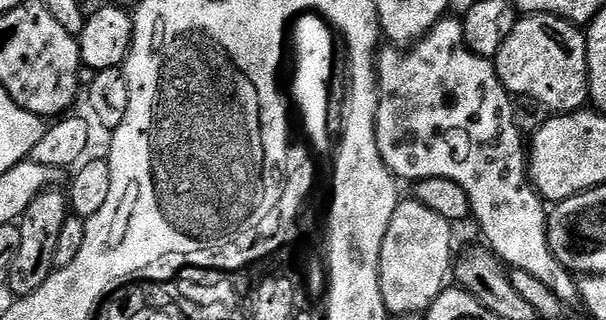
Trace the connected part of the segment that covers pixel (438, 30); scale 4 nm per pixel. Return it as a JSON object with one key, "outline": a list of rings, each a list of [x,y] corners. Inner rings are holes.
{"outline":[[[452,19],[439,20],[407,50],[400,46],[384,46],[377,51],[376,86],[380,89],[376,111],[378,150],[393,176],[401,181],[450,178],[450,182],[458,182],[458,186],[466,190],[466,198],[470,198],[471,219],[481,219],[483,243],[495,256],[509,269],[534,274],[534,278],[546,282],[560,300],[571,302],[576,296],[577,277],[564,268],[562,262],[554,258],[554,250],[550,250],[549,209],[532,208],[534,189],[528,175],[526,136],[520,133],[513,97],[498,78],[495,63],[487,56],[474,54],[474,50],[466,46],[463,19]]]}

